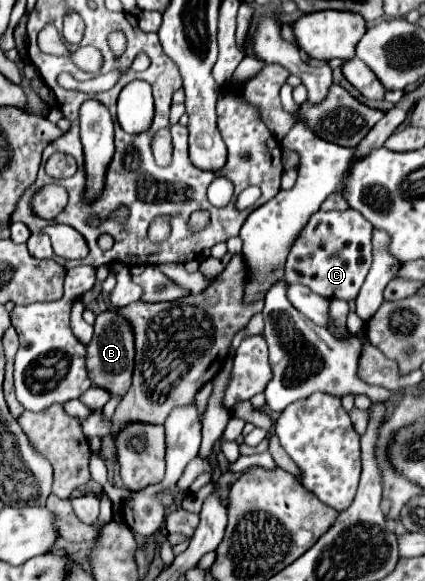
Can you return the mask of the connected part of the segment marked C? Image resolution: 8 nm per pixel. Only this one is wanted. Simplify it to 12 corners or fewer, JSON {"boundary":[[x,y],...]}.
{"boundary":[[317,211],[285,281],[355,301],[371,267],[373,225]]}

